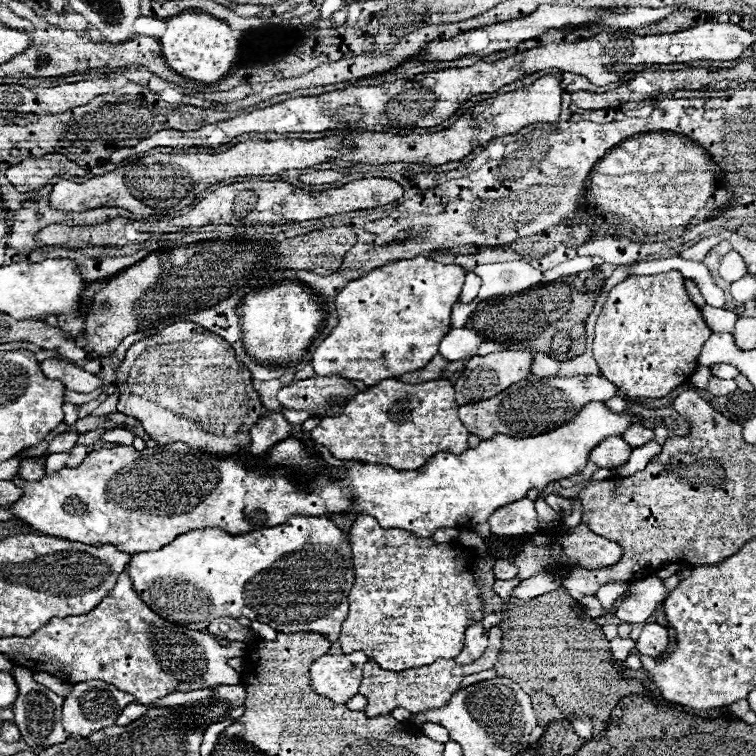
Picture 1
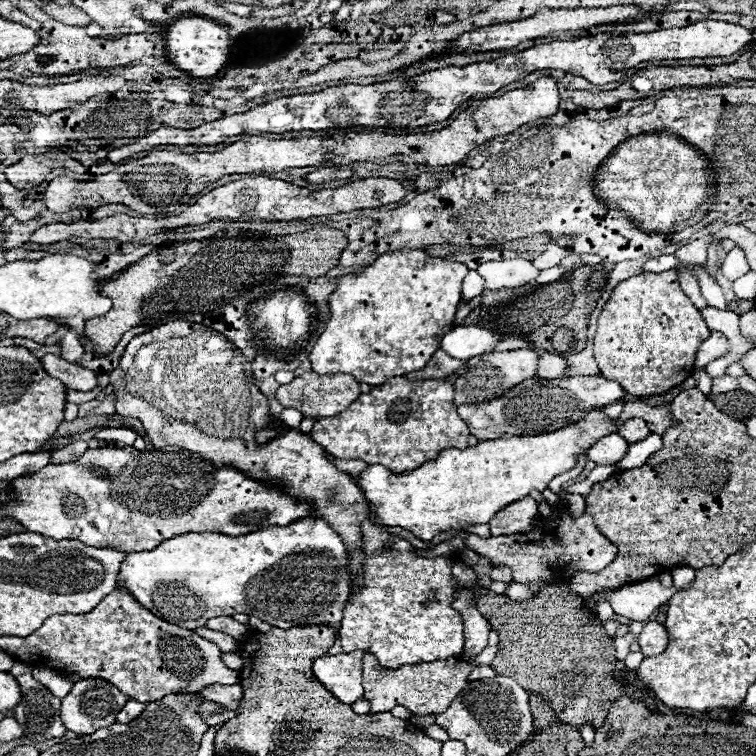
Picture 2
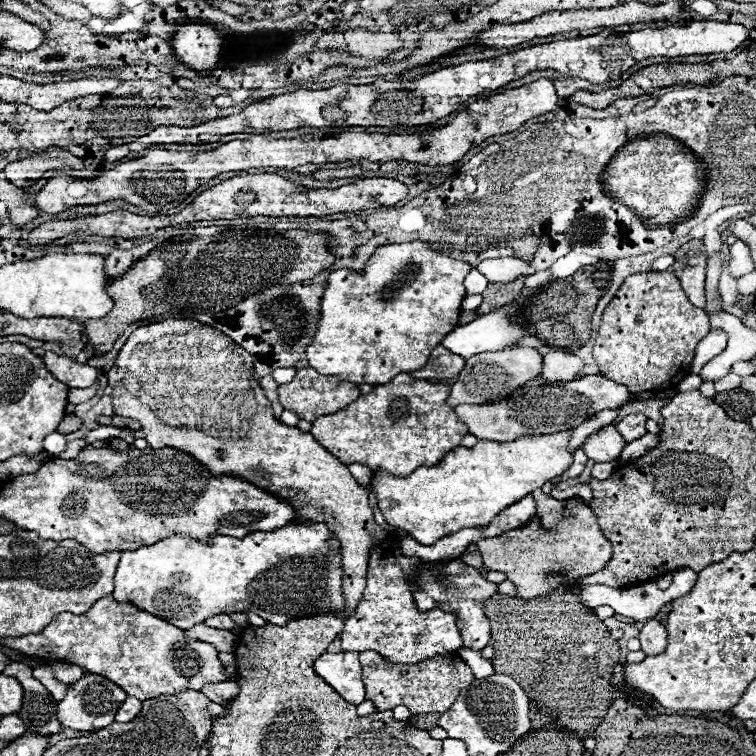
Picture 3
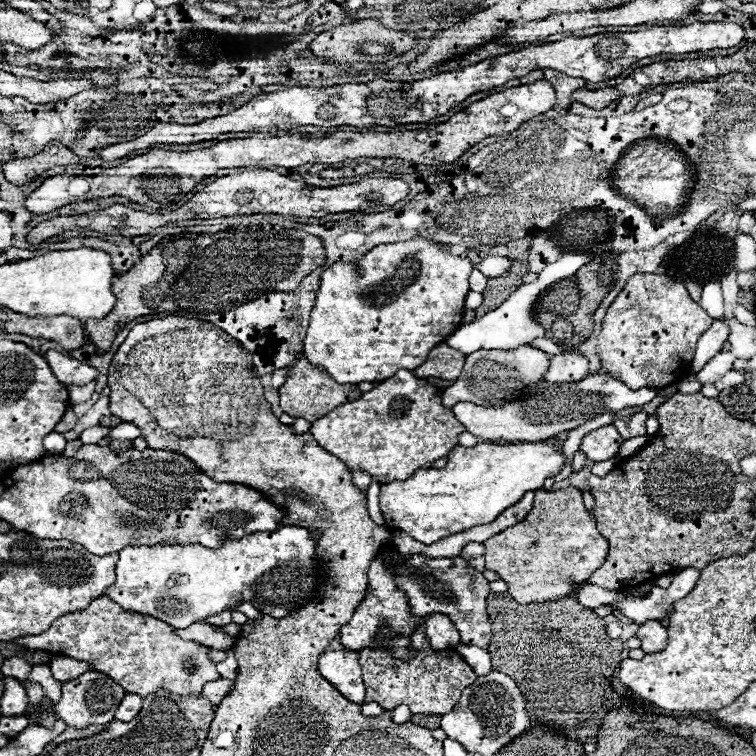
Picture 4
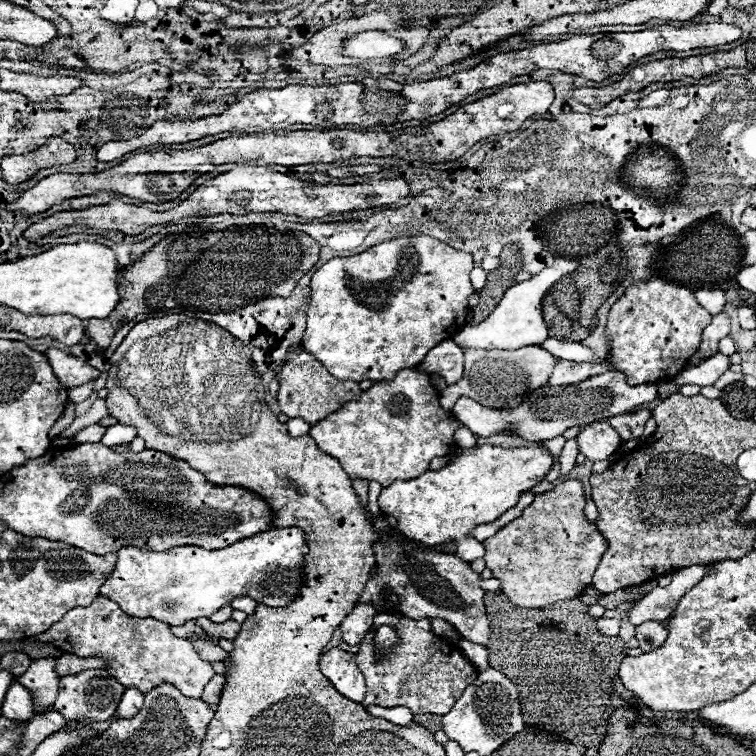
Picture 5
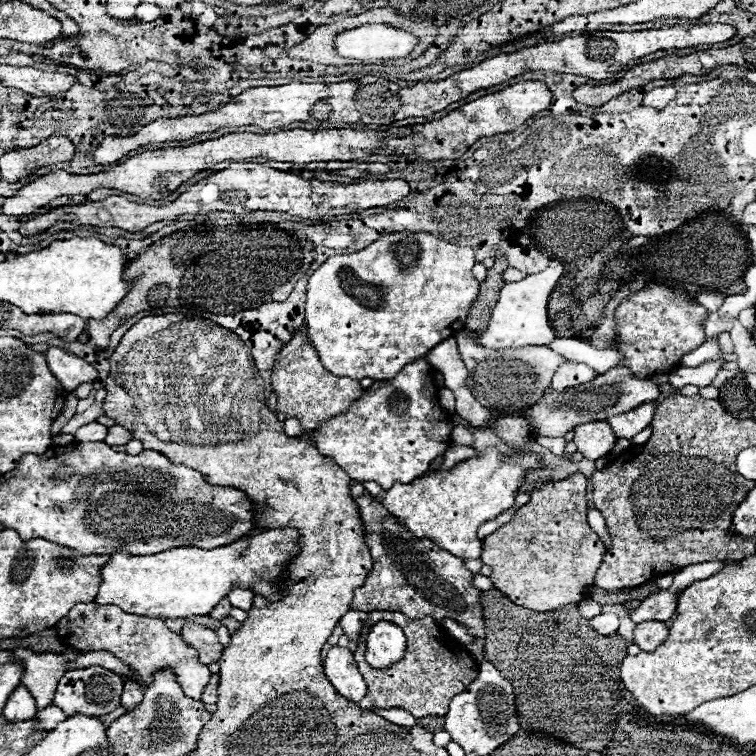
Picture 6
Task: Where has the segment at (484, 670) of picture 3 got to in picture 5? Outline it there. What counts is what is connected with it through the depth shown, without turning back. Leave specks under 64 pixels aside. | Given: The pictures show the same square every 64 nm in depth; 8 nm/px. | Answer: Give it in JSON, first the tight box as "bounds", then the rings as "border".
{"bounds":[458,640,488,672],"border":[[[460,640],[460,642],[458,642],[458,648],[462,650],[462,654],[464,654],[470,662],[474,662],[474,666],[476,666],[480,672],[488,666],[488,652],[486,652],[484,646],[472,644],[472,642],[468,642],[468,640]]]}

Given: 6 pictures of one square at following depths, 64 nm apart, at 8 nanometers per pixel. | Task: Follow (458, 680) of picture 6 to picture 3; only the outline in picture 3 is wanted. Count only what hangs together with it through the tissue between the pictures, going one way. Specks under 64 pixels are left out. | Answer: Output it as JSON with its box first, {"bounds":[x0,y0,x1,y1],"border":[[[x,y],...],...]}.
{"bounds":[360,652,474,714],"border":[[[360,652],[362,662],[362,682],[366,686],[366,698],[376,704],[376,708],[392,710],[400,704],[408,706],[412,714],[428,714],[428,712],[446,712],[456,702],[462,688],[474,682],[472,670],[462,662],[462,658],[452,654],[432,656],[416,664],[386,664],[386,660],[376,652]]]}

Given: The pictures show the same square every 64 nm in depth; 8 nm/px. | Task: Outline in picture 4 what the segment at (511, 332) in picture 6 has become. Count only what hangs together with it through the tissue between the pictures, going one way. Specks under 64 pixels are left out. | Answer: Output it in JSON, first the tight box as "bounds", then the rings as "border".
{"bounds":[446,264,560,354],"border":[[[554,264],[544,268],[538,278],[530,284],[522,284],[518,286],[506,302],[502,302],[498,308],[494,308],[492,312],[488,312],[486,316],[482,316],[480,320],[474,320],[470,324],[462,324],[452,336],[446,338],[446,344],[460,350],[462,354],[470,354],[476,350],[514,350],[518,346],[530,344],[536,338],[544,338],[546,330],[536,322],[534,318],[534,304],[538,300],[538,296],[552,284],[556,284],[560,278],[554,276]]]}

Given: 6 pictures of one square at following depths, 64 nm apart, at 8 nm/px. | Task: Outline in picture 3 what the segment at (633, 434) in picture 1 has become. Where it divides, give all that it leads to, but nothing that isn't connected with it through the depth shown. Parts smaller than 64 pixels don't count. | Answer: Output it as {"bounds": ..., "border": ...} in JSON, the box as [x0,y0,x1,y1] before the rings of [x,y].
{"bounds":[616,414,646,442],"border":[[[630,414],[616,424],[616,430],[626,438],[626,442],[632,442],[634,438],[640,438],[642,434],[646,434],[644,422],[646,422],[644,414]]]}

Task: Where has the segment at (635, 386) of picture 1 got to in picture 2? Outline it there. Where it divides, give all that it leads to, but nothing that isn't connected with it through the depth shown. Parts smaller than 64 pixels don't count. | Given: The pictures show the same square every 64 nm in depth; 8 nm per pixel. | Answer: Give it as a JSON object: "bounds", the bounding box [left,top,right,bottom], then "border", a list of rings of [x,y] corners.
{"bounds":[594,270,708,396],"border":[[[676,270],[652,274],[644,272],[620,282],[610,300],[606,302],[594,336],[594,358],[604,378],[618,382],[632,396],[652,396],[664,394],[670,388],[682,384],[694,370],[694,354],[698,346],[708,338],[708,326],[700,314],[700,310],[690,302],[690,298],[682,292],[678,284]]]}

